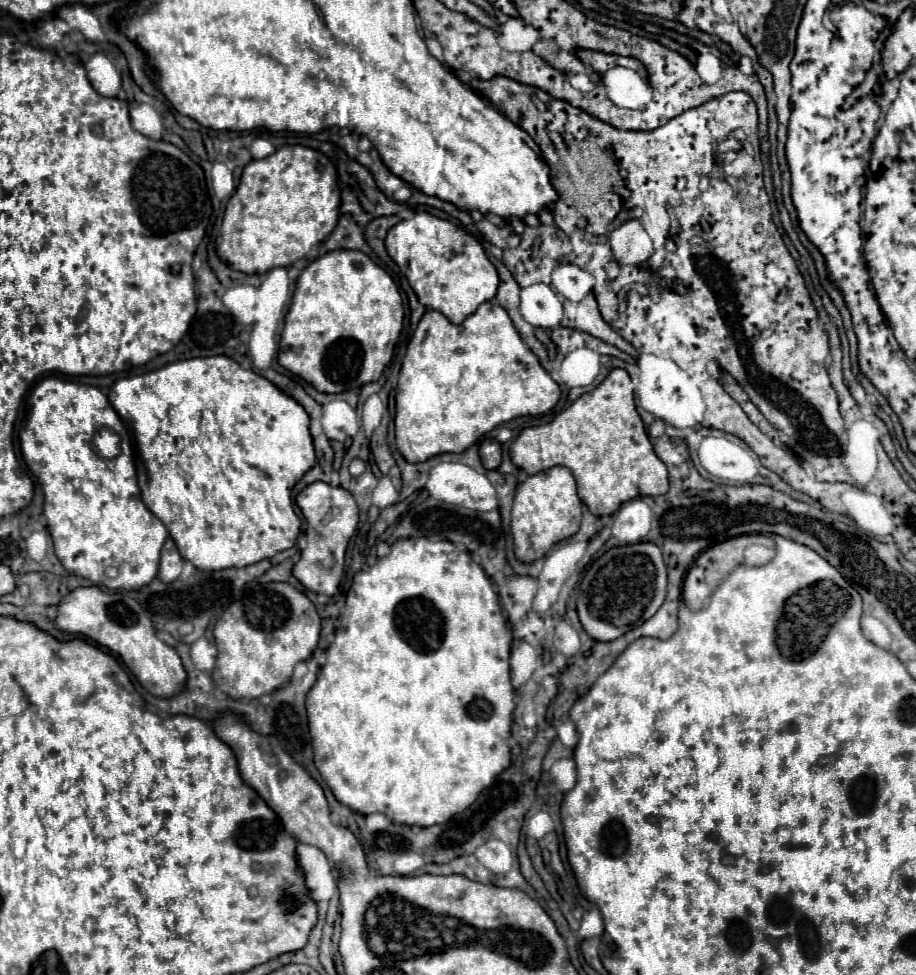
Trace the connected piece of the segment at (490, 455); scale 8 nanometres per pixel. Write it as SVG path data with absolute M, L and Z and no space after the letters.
M487 438L481 442L479 446L479 454L481 454L481 462L487 470L495 470L501 464L501 444L493 438Z

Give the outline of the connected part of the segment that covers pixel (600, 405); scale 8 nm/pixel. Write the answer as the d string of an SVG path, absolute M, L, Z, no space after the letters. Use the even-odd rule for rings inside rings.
M621 368L611 370L611 374L591 392L579 396L567 410L555 416L553 422L543 426L525 428L517 440L511 444L511 460L515 466L523 468L527 474L537 474L541 470L553 466L565 466L573 472L577 480L579 498L595 516L613 514L623 502L633 500L637 496L659 496L669 490L667 466L657 458L645 426L637 414L635 398L633 398L633 382L629 374Z

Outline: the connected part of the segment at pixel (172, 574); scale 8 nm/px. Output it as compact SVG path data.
M167 538L167 542L163 544L161 550L161 566L159 566L159 580L165 582L173 582L179 578L181 568L183 568L183 558L175 546L175 542L171 538Z

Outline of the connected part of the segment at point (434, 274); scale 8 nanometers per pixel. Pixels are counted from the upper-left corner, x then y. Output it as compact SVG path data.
M419 212L413 218L395 224L387 232L385 246L389 256L407 276L419 302L429 310L445 314L453 324L461 324L483 302L489 302L497 294L499 276L483 246L449 220Z

